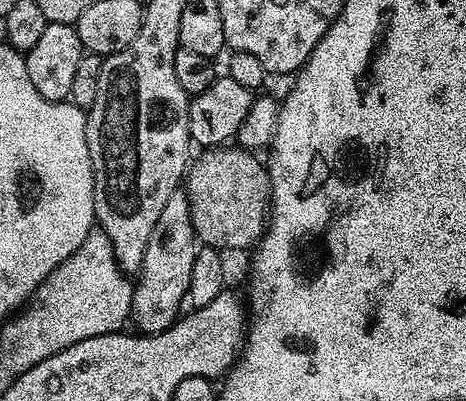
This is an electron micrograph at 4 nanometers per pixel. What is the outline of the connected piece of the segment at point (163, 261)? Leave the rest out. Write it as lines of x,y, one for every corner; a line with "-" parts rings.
177,190
170,194
162,215
154,225
154,234
150,234
150,246
146,246
146,254
132,289
131,323
137,324
144,334
164,332
176,323
182,315
190,290
190,270
194,270
194,258
198,241
194,222
190,216
188,193

